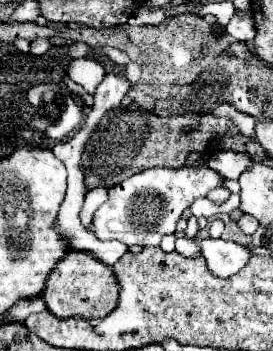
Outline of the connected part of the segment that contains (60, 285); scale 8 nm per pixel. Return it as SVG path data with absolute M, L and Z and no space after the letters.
M70 251L50 271L42 297L46 301L48 311L56 317L86 317L86 319L104 317L118 303L118 281L114 277L114 271L108 265L100 263L96 257Z

